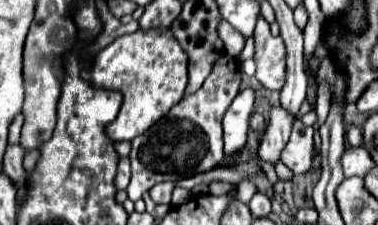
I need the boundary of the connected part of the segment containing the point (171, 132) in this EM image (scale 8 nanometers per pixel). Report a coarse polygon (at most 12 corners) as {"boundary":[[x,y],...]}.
{"boundary":[[233,57],[131,141],[131,201],[223,159]]}

